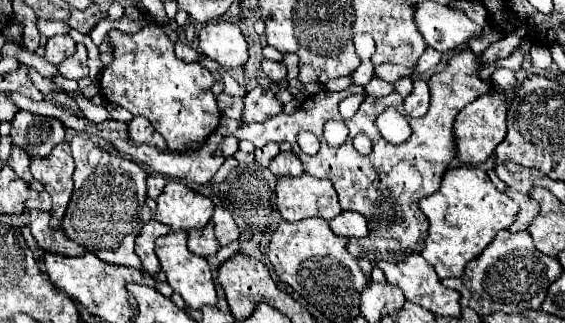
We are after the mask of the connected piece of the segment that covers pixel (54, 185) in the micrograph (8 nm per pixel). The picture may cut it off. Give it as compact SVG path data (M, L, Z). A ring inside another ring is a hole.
M59 143L53 147L49 157L33 157L31 159L31 173L45 185L45 191L53 199L51 209L51 225L59 227L71 199L73 191L73 157L69 143Z

